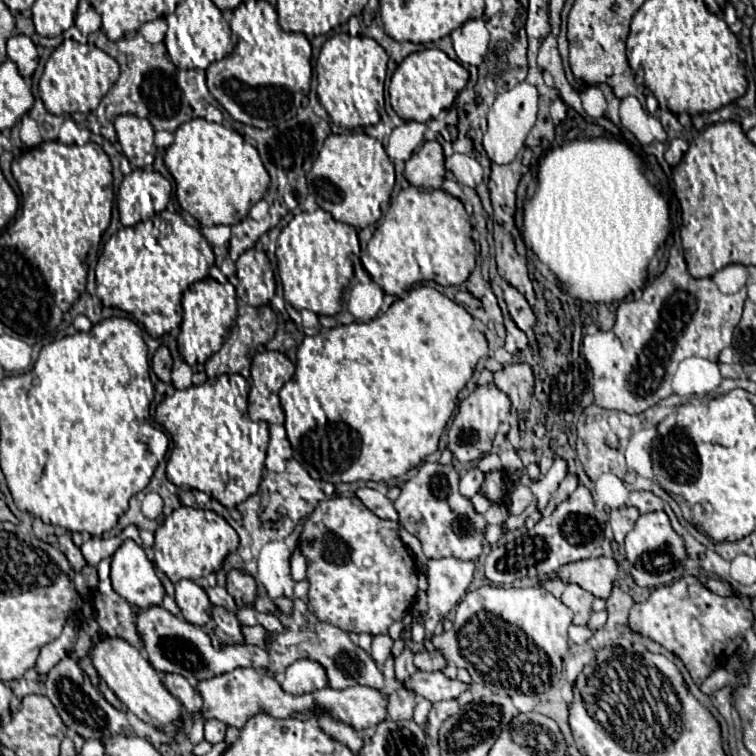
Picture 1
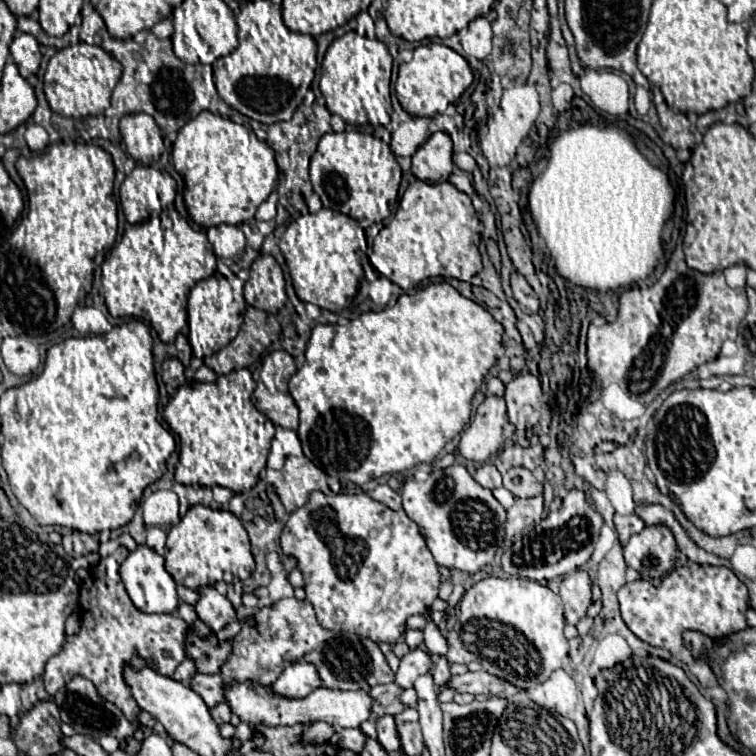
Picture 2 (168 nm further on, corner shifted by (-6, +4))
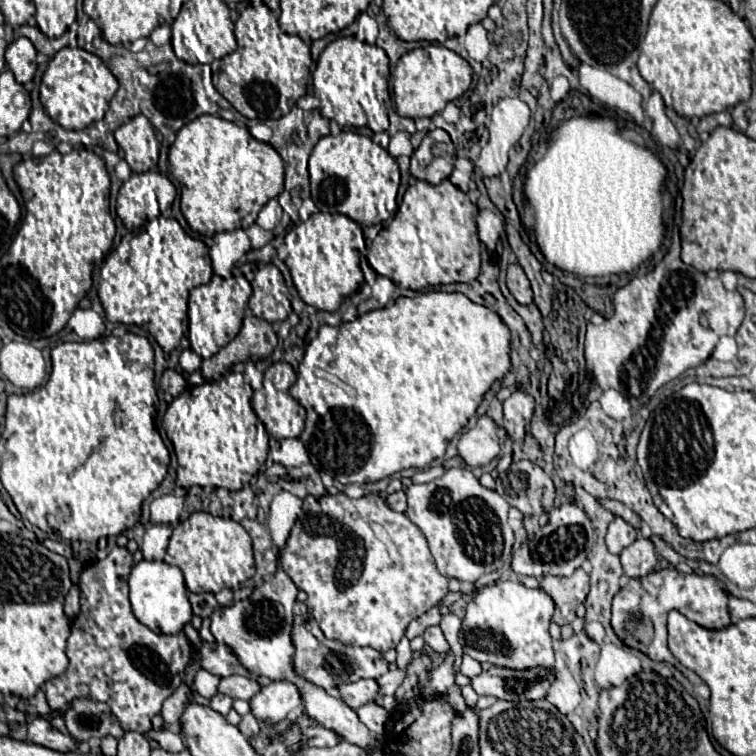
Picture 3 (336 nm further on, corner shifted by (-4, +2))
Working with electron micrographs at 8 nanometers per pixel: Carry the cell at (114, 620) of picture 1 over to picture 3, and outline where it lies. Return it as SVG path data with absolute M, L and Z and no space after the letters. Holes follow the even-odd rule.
M114 547L106 559L88 565L80 575L80 615L72 623L72 635L68 637L66 655L70 659L68 669L46 681L44 691L48 705L52 709L64 711L74 697L92 697L96 701L104 701L112 707L112 713L118 717L124 731L138 731L148 733L150 719L160 713L162 703L170 697L180 685L184 667L190 663L194 647L190 645L184 631L174 635L154 633L146 625L142 625L130 607L128 599L128 571L132 569L132 553L126 547Z

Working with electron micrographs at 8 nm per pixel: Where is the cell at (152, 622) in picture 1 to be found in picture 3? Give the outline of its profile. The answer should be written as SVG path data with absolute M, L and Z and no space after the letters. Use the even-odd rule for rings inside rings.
M200 671L200 673L196 675L194 687L196 687L196 691L198 691L200 695L204 695L204 697L210 699L210 697L216 693L216 685L218 685L218 681L216 681L216 679L214 679L214 681L208 681L208 679L212 679L212 677L208 677L206 671Z

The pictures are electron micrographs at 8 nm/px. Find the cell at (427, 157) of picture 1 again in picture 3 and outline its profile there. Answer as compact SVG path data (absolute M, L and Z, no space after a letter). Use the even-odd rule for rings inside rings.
M434 129L422 139L420 147L410 157L410 173L416 179L438 185L450 177L454 169L454 153L456 151L448 133L442 129Z

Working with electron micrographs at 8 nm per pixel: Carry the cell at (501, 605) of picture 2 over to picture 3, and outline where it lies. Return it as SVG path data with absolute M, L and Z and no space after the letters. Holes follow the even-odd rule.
M496 581L482 587L466 605L460 645L466 655L480 663L526 671L532 667L554 667L554 641L548 633L554 601L542 589L528 589L516 581Z

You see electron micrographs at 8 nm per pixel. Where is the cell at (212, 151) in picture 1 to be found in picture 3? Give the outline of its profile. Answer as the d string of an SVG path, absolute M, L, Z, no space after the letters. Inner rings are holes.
M200 115L198 119L186 123L178 131L174 145L170 147L168 159L170 159L172 175L184 187L184 191L180 193L182 215L186 217L190 229L200 235L210 237L220 231L250 227L256 221L260 209L270 199L278 197L284 189L284 161L274 151L274 147L256 141L246 127L224 121L218 115Z

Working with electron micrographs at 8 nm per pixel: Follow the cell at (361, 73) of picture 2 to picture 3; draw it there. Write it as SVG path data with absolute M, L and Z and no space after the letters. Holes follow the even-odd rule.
M342 37L332 41L320 55L316 71L312 75L314 93L320 99L320 113L326 119L334 119L342 128L369 127L374 133L386 131L390 122L385 99L390 98L388 89L389 58L380 47L358 41L356 37Z

